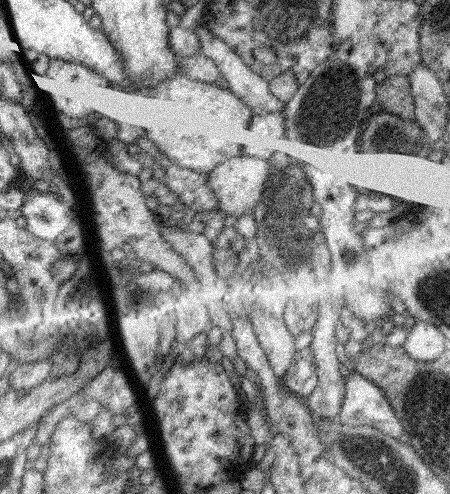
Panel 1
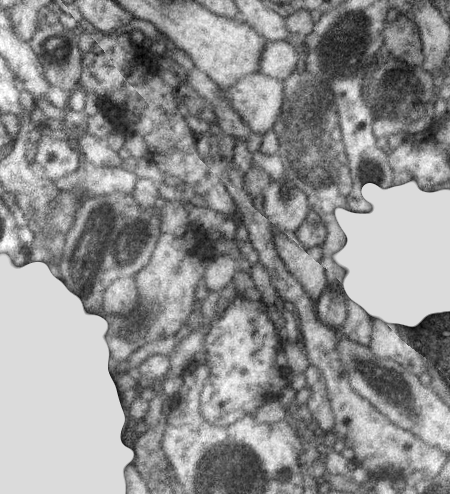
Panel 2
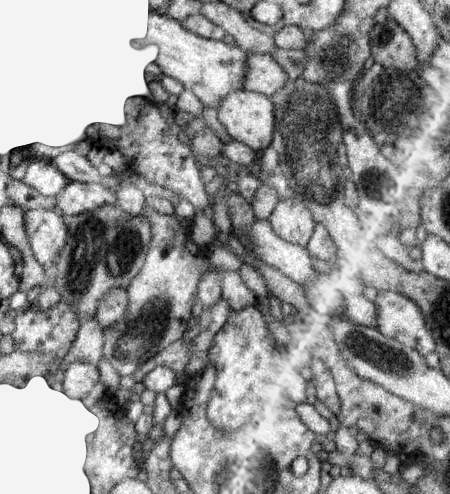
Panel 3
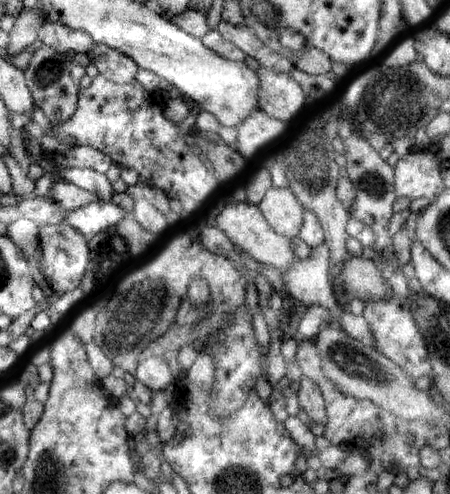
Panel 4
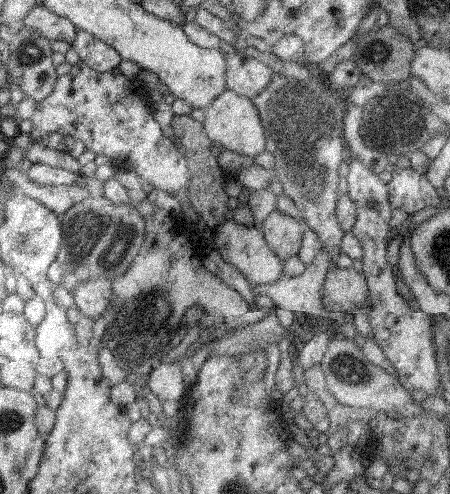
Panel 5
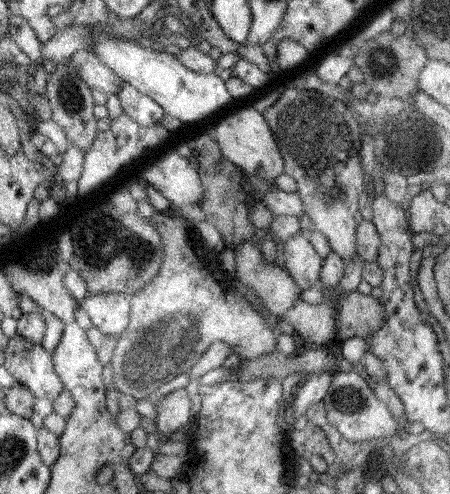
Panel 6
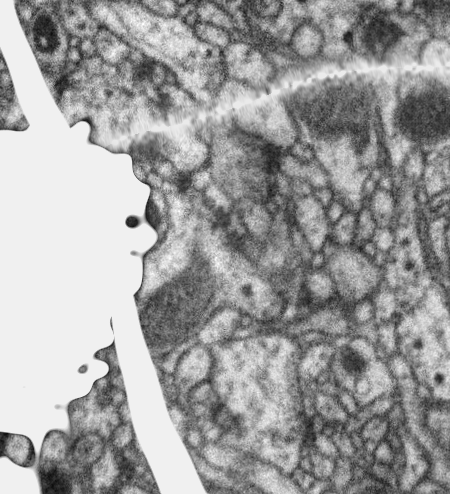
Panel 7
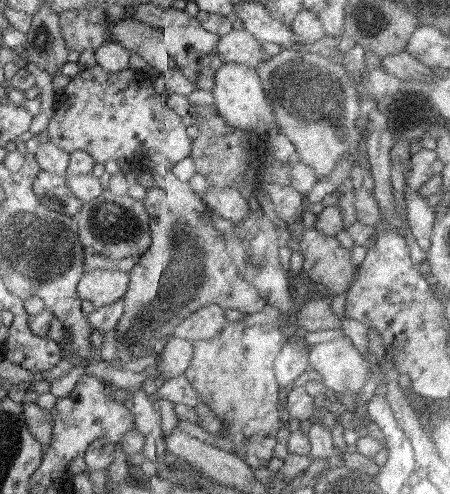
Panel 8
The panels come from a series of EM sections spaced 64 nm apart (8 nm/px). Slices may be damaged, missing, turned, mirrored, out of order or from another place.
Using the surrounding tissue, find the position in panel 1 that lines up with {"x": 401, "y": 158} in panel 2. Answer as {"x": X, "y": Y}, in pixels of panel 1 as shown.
{"x": 385, "y": 242}

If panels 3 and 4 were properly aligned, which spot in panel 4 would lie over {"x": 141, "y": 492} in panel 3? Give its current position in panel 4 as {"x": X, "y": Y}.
{"x": 132, "y": 491}

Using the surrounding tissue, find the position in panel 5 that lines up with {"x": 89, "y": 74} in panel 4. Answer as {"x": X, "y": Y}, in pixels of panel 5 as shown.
{"x": 67, "y": 62}

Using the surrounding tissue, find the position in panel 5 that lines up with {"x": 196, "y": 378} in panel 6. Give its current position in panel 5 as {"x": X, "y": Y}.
{"x": 194, "y": 347}

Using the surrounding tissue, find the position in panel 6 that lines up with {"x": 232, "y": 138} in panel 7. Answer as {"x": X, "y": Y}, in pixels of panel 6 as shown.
{"x": 221, "y": 165}

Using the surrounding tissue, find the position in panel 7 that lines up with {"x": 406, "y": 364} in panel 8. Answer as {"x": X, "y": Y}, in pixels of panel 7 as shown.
{"x": 423, "y": 369}

